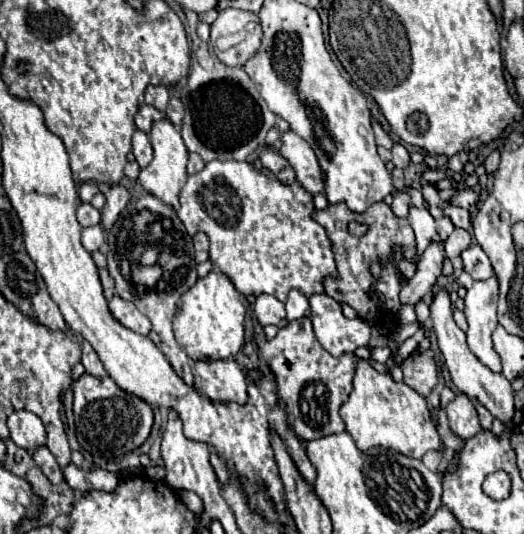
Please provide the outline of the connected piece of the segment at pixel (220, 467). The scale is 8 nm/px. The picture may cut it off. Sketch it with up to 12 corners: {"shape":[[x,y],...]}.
{"shape":[[210,453],[216,477],[220,485],[230,479],[226,463],[216,453]]}

